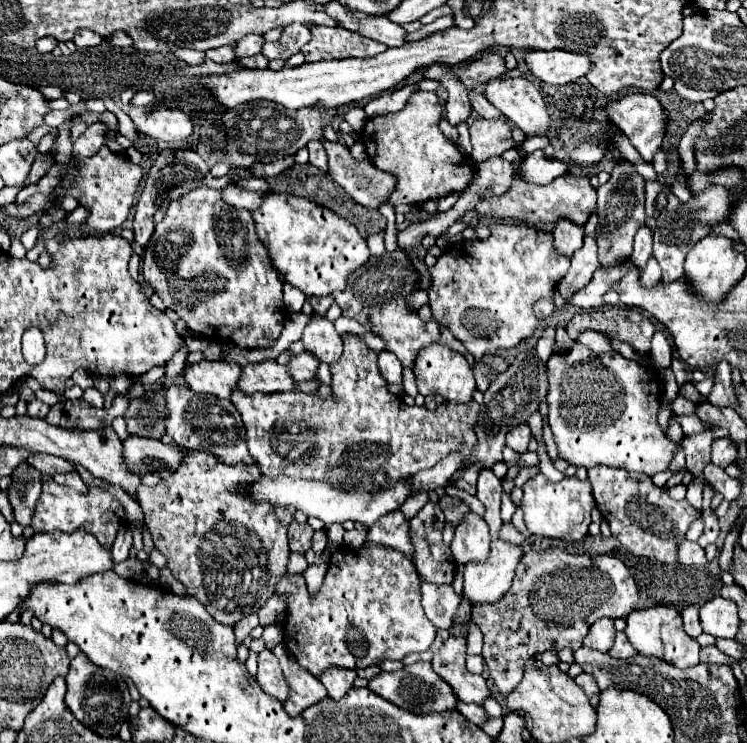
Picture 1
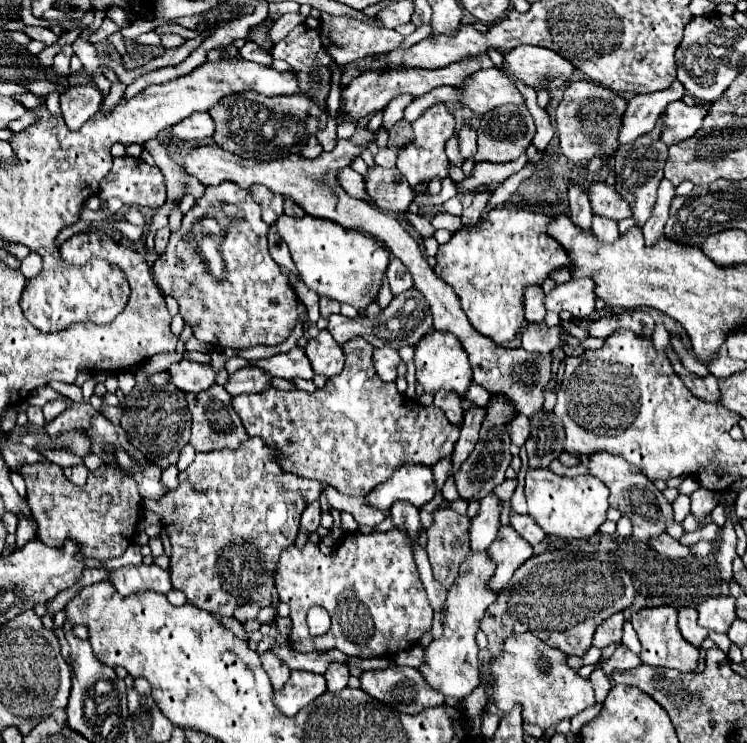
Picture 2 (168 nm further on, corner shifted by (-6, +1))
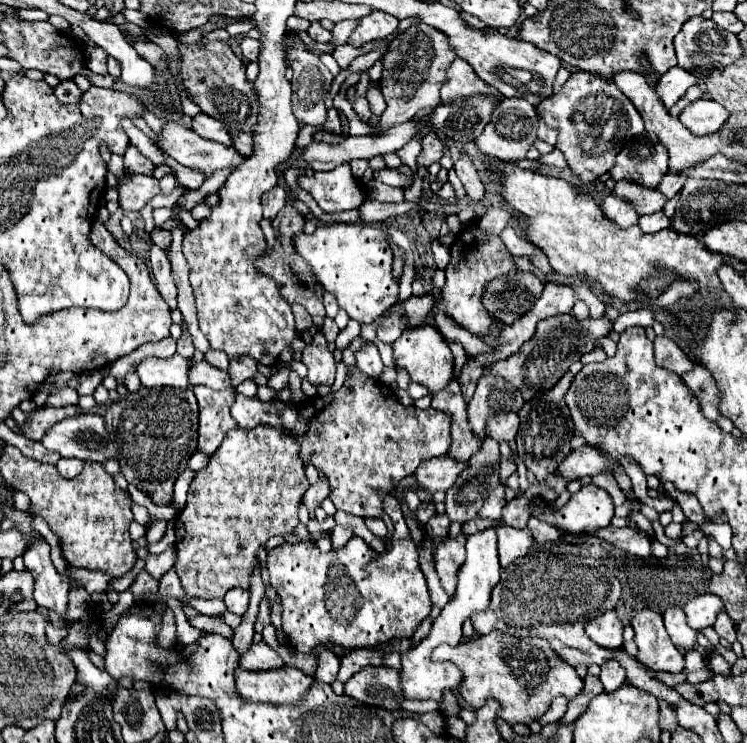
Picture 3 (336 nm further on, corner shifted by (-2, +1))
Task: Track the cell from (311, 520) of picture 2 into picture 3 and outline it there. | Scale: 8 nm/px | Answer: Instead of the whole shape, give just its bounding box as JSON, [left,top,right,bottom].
[304,480,330,512]

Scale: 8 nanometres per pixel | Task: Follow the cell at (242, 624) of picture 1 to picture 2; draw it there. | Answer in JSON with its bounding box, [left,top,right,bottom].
[234,604,260,622]

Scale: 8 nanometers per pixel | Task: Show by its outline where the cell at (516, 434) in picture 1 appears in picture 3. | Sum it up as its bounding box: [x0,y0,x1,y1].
[486,414,518,442]

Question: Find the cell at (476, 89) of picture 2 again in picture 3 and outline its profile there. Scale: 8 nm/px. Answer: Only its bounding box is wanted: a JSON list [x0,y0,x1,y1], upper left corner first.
[442,58,500,104]

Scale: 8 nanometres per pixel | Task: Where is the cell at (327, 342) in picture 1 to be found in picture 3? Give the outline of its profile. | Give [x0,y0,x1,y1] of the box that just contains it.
[302,332,336,386]

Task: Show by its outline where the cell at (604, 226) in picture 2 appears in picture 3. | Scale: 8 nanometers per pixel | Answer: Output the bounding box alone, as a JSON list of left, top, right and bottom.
[602,194,640,228]

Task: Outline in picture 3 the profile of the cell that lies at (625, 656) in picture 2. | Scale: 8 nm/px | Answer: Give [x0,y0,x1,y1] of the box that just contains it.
[600,660,626,692]

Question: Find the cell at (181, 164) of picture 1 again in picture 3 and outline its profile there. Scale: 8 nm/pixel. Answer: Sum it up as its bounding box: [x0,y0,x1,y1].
[150,246,176,308]

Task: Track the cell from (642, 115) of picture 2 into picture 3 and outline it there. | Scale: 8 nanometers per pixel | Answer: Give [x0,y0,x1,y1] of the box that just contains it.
[656,66,698,108]

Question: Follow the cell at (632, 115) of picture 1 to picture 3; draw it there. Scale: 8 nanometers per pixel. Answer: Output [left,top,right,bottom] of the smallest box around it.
[680,98,730,136]

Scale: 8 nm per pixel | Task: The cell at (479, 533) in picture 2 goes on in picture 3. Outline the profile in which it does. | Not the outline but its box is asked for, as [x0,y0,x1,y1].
[478,486,506,520]

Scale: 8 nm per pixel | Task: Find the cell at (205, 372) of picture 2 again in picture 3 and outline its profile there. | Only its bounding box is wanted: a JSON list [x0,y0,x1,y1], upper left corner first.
[136,354,190,388]

